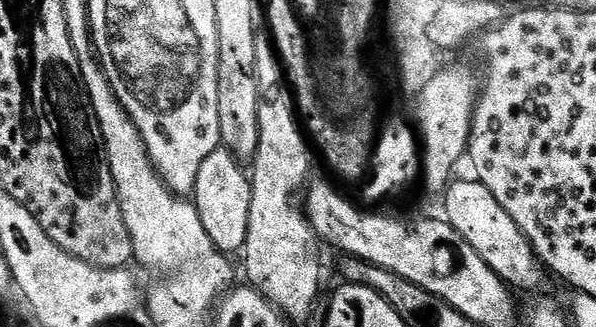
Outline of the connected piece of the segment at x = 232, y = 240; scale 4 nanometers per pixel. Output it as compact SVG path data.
M223 146L216 149L214 154L210 154L210 158L206 158L206 162L202 162L202 166L196 175L196 190L194 193L194 203L198 210L198 218L202 220L202 227L206 230L206 234L210 236L210 242L214 242L214 246L220 252L225 254L239 253L243 249L246 242L246 230L250 222L250 198L252 197L252 181L249 173L242 169L241 161L231 156Z

